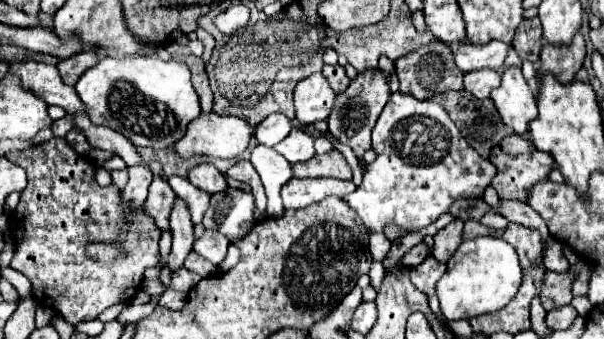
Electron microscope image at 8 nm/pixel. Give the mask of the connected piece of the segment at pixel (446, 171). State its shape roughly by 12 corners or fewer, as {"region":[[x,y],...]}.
{"region":[[392,93],[344,201],[414,233],[496,167],[446,109]]}

